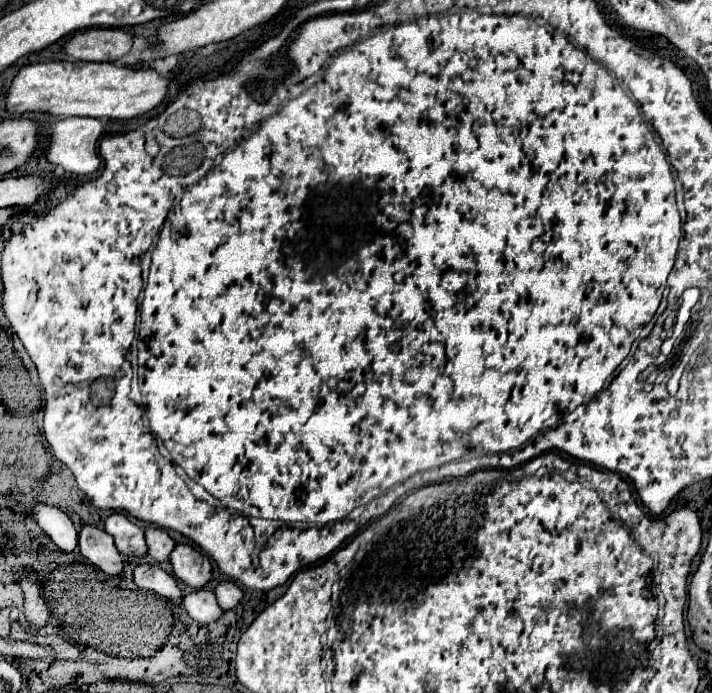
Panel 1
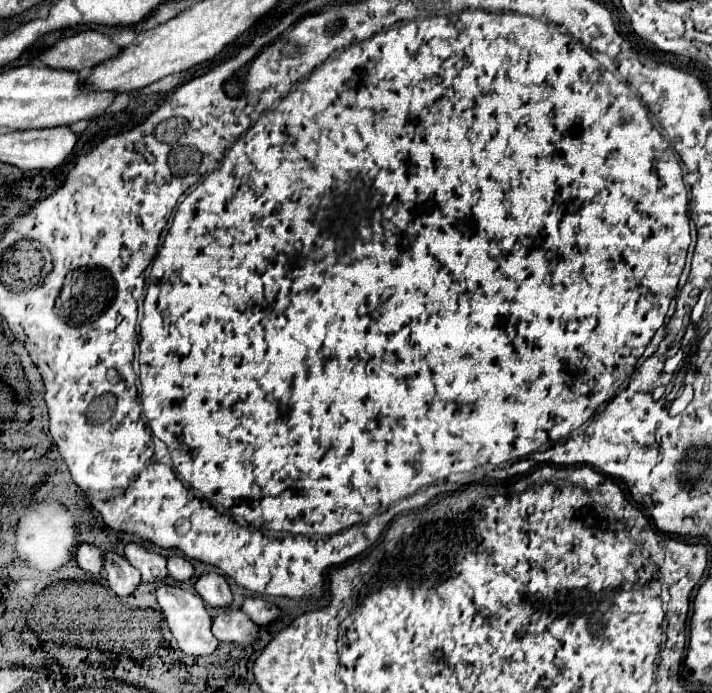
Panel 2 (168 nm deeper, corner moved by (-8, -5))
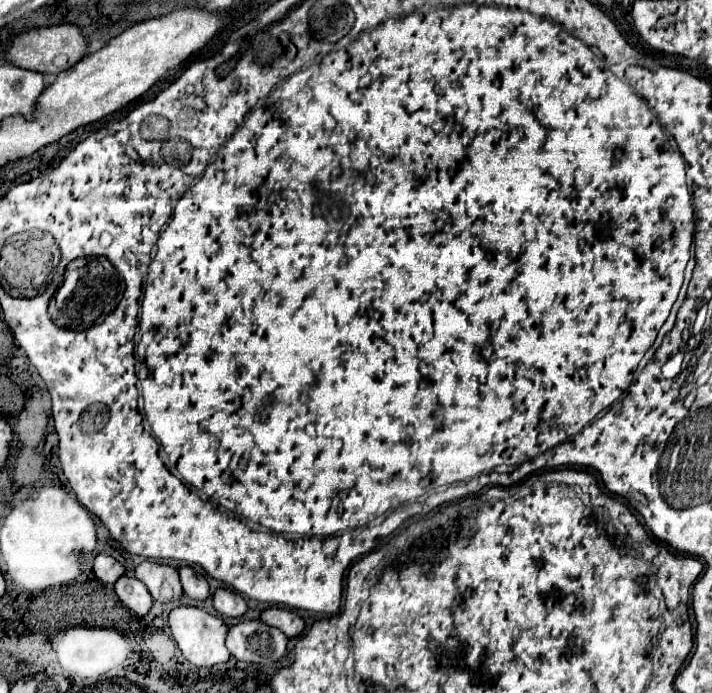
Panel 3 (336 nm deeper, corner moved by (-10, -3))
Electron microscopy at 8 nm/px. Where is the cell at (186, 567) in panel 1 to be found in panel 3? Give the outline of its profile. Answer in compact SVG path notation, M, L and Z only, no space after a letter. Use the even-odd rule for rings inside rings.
M218 587L212 595L212 601L214 601L214 609L226 617L240 617L246 611L244 597L226 587Z

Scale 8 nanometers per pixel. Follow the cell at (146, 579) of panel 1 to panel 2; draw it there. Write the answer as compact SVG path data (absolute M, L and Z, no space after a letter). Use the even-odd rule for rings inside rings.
M160 585L156 589L156 597L158 597L158 605L160 605L162 615L168 621L168 627L170 627L172 635L178 641L178 647L186 655L210 655L210 653L216 651L220 641L210 631L212 617L208 615L208 611L204 607L204 601L196 593L186 591L182 587L174 587L174 585L172 587L170 585Z

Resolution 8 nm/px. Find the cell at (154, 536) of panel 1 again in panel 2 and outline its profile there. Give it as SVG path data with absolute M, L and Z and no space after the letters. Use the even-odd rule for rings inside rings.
M174 555L174 557L168 557L168 573L176 581L184 583L184 581L190 581L194 577L194 567L188 559Z

